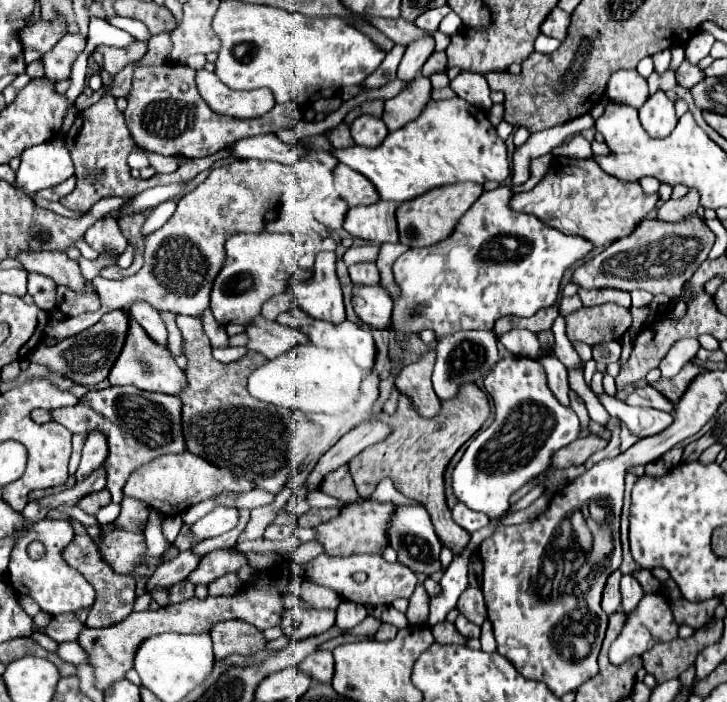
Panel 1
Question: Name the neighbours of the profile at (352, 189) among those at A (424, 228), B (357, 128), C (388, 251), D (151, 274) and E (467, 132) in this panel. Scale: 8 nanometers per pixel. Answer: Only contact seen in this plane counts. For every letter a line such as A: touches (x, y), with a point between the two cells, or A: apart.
A: apart
B: apart
C: apart
D: touches (333, 169)
E: touches (364, 177)

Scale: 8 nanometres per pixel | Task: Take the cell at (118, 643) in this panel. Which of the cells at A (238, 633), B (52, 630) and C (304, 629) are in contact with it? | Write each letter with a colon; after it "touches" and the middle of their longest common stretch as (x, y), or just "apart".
A: touches (237, 620)
B: touches (80, 632)
C: touches (281, 616)

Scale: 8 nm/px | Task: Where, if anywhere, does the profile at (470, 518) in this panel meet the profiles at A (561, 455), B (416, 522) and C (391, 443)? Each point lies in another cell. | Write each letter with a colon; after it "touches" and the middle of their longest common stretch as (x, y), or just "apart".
A: apart
B: apart
C: touches (457, 523)

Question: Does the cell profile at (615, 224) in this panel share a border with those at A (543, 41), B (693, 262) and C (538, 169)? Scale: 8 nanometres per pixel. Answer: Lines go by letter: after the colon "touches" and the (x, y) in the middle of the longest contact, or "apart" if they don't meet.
A: apart
B: touches (622, 237)
C: touches (539, 181)

